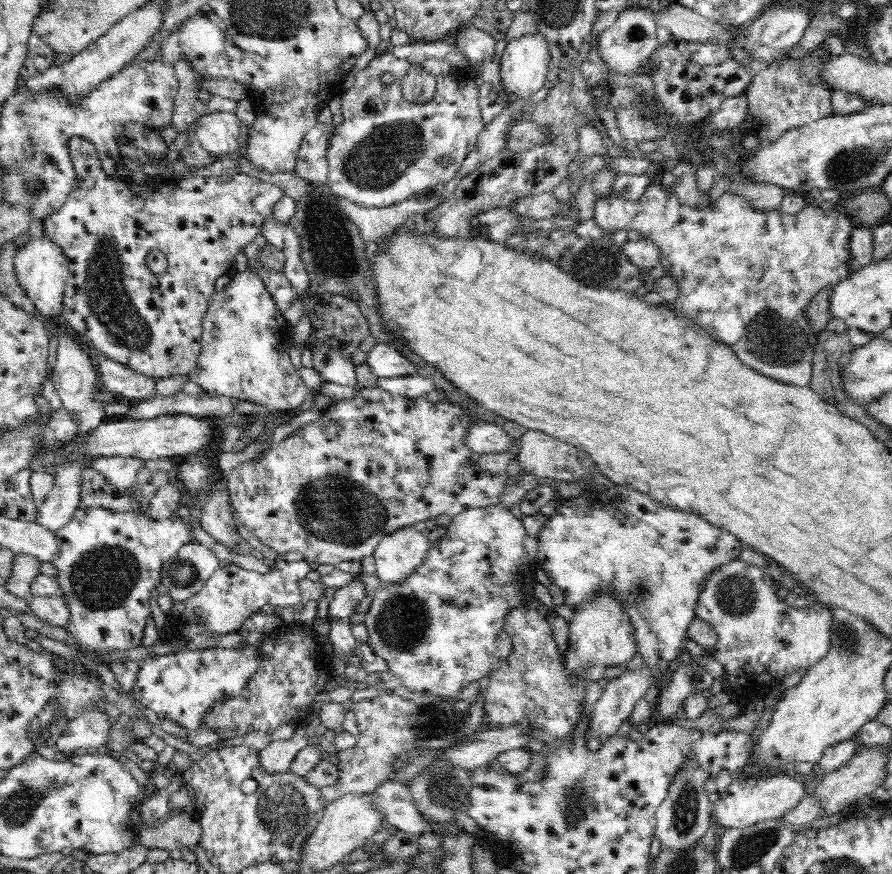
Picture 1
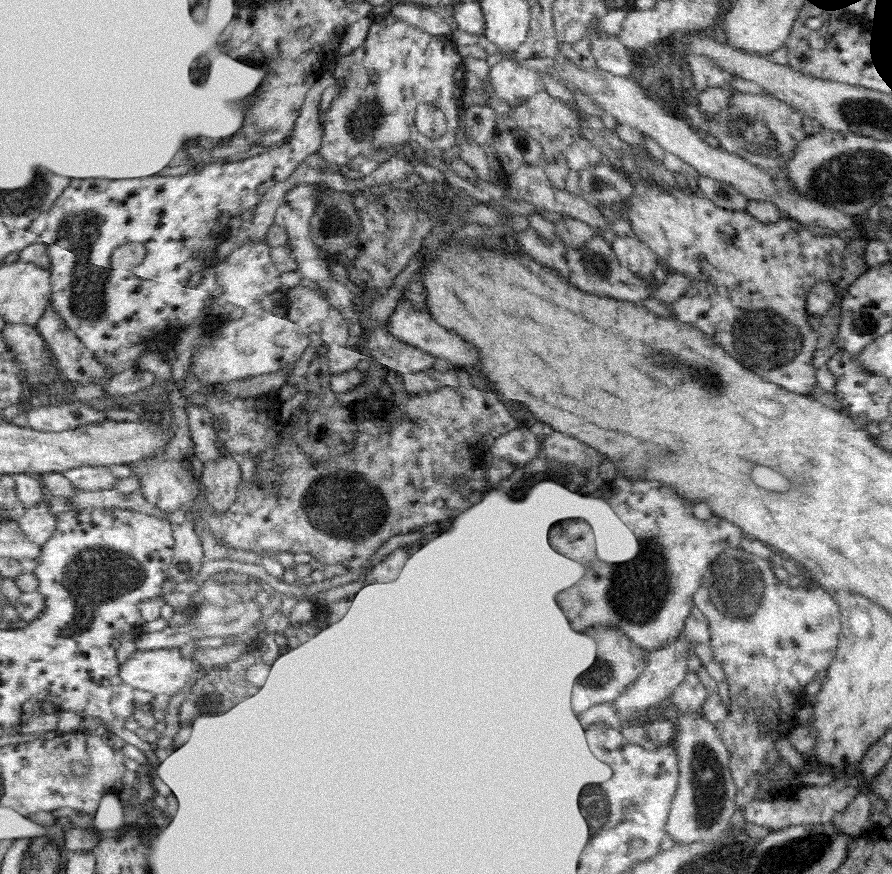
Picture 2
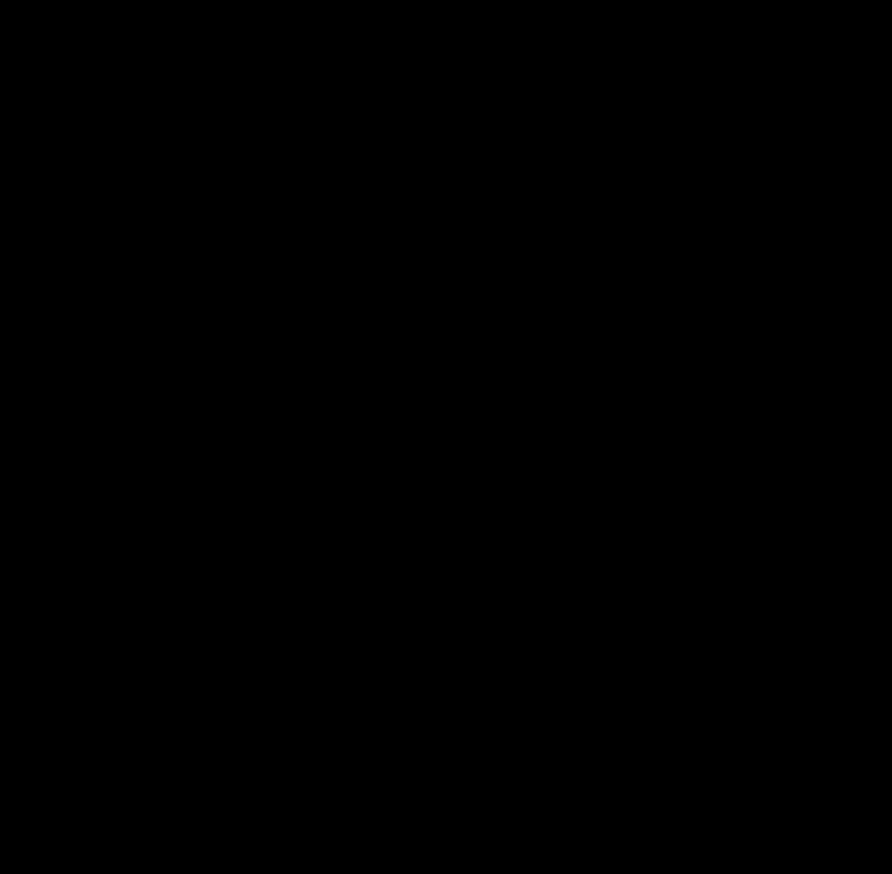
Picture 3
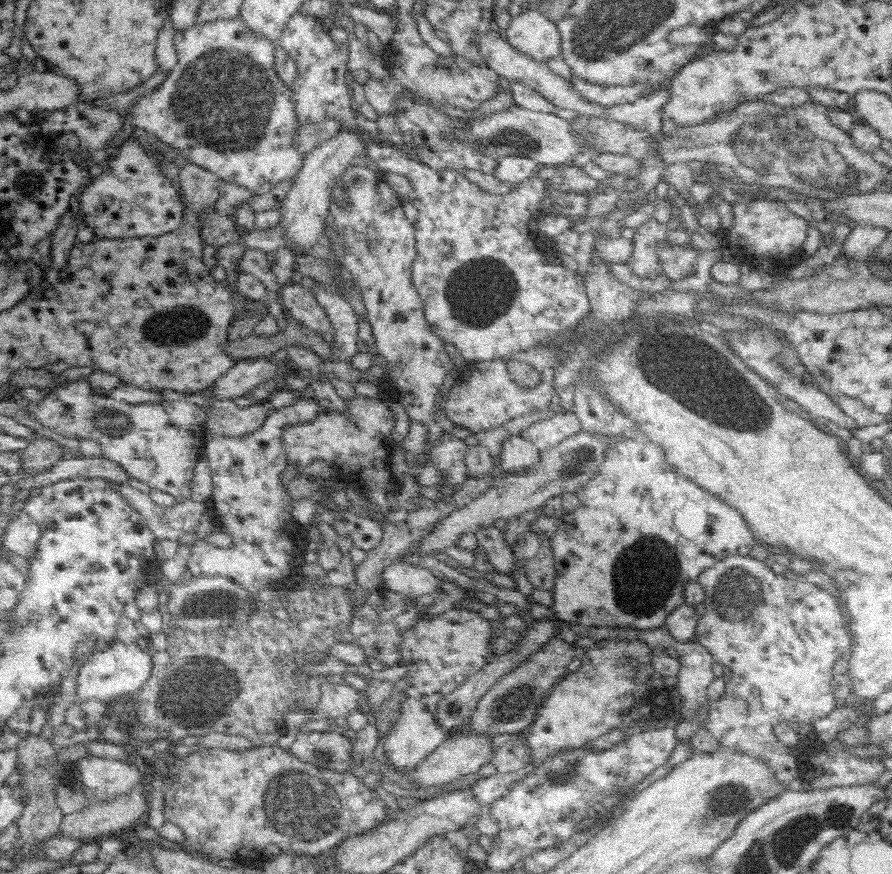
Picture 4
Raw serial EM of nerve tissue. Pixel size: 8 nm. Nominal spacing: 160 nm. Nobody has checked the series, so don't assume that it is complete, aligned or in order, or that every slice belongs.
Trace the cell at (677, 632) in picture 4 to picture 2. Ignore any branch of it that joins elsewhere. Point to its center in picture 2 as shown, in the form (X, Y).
(667, 668)

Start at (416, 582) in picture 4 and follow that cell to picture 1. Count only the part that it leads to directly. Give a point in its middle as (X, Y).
(400, 553)

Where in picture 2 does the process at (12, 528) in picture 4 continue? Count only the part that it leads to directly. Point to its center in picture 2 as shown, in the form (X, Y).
(38, 524)

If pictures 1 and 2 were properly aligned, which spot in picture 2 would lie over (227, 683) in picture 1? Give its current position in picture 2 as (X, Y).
(227, 678)

